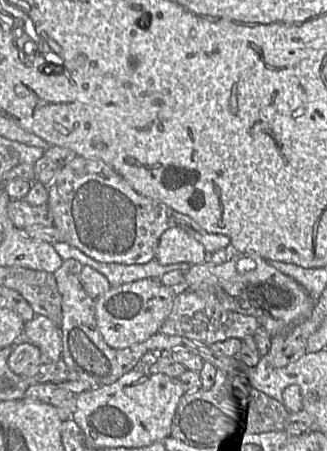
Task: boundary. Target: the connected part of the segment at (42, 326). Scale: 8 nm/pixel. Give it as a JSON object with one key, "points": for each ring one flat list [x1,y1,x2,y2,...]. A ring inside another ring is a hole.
{"points":[[35,315,32,320,25,322,22,339,36,345,49,361,57,362,61,359,60,328,48,317]]}

